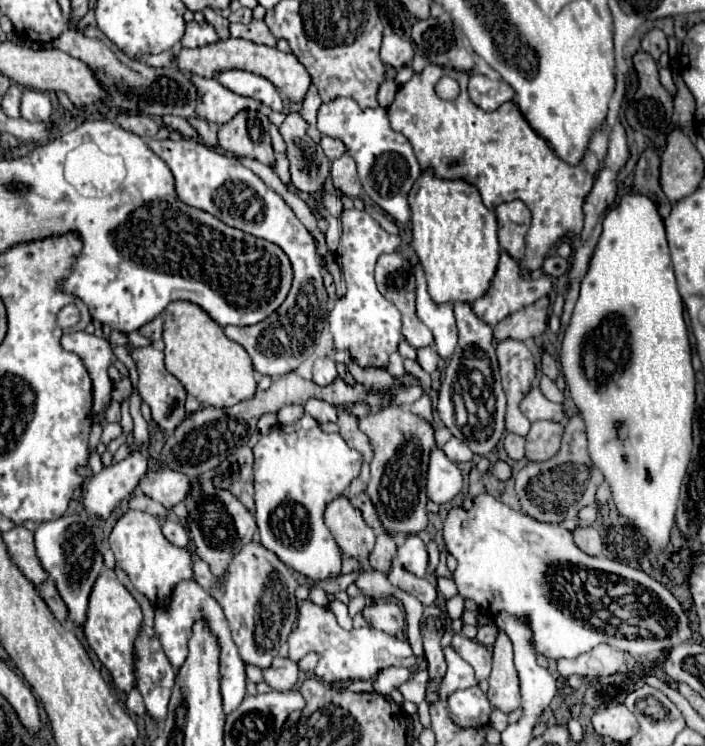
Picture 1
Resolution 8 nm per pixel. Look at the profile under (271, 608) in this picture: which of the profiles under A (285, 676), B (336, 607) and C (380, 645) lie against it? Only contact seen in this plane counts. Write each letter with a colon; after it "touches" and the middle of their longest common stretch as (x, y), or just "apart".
A: touches (272, 660)
B: apart
C: touches (293, 629)

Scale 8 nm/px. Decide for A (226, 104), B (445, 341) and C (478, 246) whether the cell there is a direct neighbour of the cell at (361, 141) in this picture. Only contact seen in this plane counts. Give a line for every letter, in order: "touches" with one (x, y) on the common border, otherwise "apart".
A: apart
B: apart
C: touches (408, 194)

